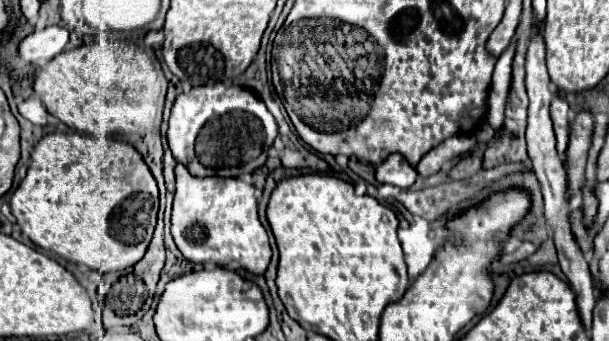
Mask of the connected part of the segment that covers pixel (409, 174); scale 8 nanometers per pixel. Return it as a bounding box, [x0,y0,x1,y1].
[376,155,416,187]

